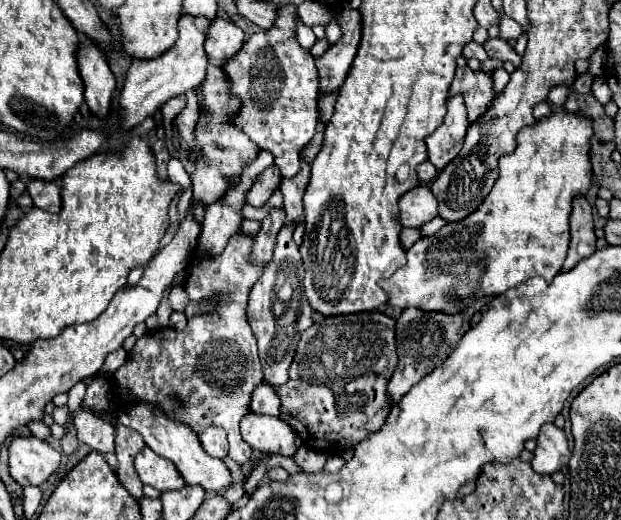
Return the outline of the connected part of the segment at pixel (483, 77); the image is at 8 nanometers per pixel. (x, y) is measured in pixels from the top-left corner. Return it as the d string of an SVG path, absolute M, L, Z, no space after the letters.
M462 67L456 69L454 81L450 85L450 97L452 95L464 97L468 123L474 123L482 117L484 111L488 111L488 105L492 105L496 91L492 87L492 77L488 73Z

